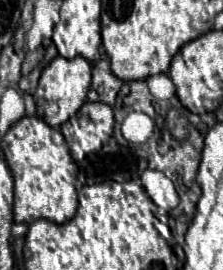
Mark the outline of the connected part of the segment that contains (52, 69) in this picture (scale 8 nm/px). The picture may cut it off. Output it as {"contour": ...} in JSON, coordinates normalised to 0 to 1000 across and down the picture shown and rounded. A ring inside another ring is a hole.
{"contour":[[[256,204],[193,263],[175,285],[175,315],[157,337],[157,381],[166,381],[166,426],[220,456],[229,470],[265,470],[283,463],[309,433],[327,433],[354,396],[381,381],[390,367],[390,337],[408,322],[408,233],[390,219],[372,219],[363,204],[345,204],[336,219],[283,219],[274,204]]]}

